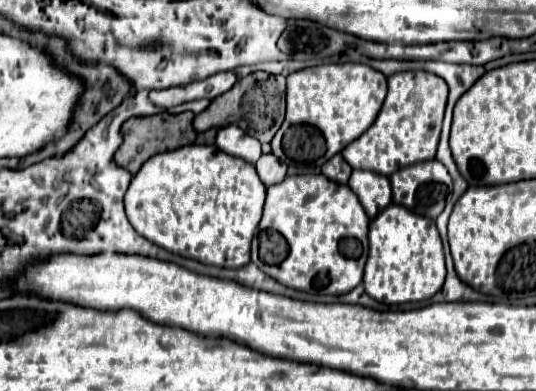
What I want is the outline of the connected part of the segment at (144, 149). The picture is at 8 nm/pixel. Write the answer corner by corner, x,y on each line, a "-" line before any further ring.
162,112
162,114
156,114
156,116
142,116
142,118
128,120
122,126
124,142
118,148
118,152
114,156
114,162
118,166
126,168
130,174
136,174
142,168
142,164
148,158
152,158
154,154
176,150
176,148
182,148
182,146
188,146
188,144
214,144
218,130
212,128
212,130
206,130
202,134
200,132
194,132
192,120
194,120
194,114
192,112
182,112
182,114

